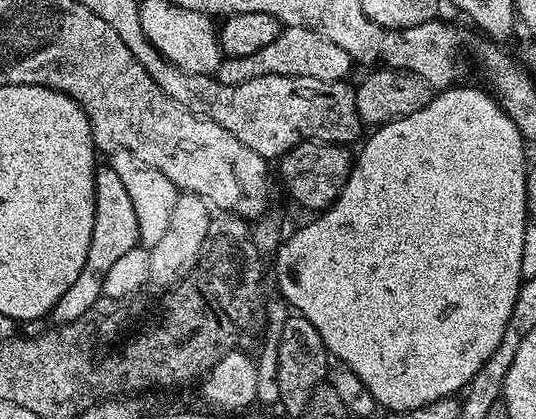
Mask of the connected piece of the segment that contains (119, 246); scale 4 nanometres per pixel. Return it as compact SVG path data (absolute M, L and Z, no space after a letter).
M100 164L95 167L94 201L96 202L96 215L93 218L92 243L88 248L88 258L84 260L80 276L61 295L60 302L50 313L50 318L53 319L51 321L55 325L67 324L80 318L81 314L87 313L105 293L104 286L110 272L141 241L132 198L129 197L128 190L125 189L119 174L108 164Z

